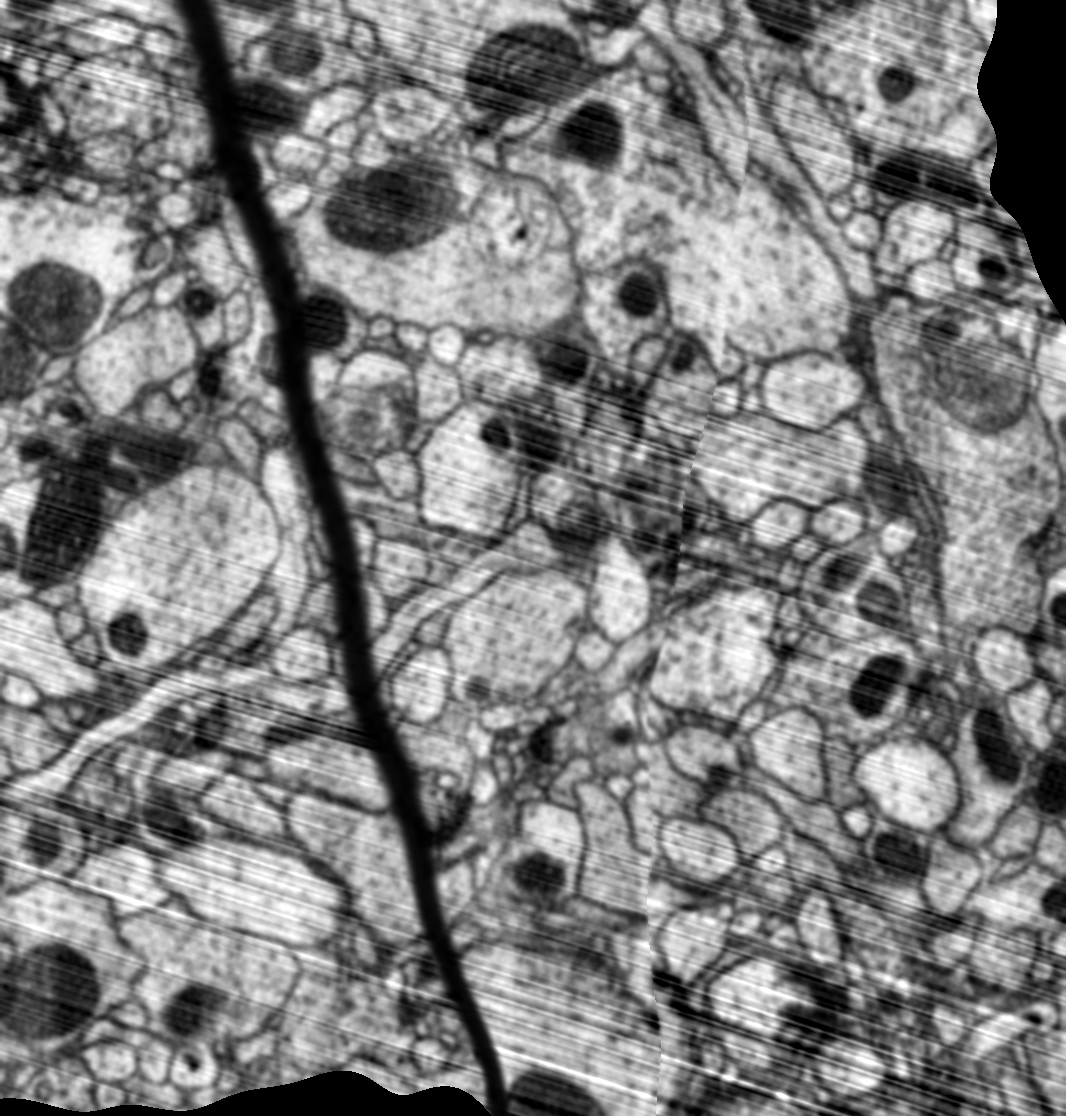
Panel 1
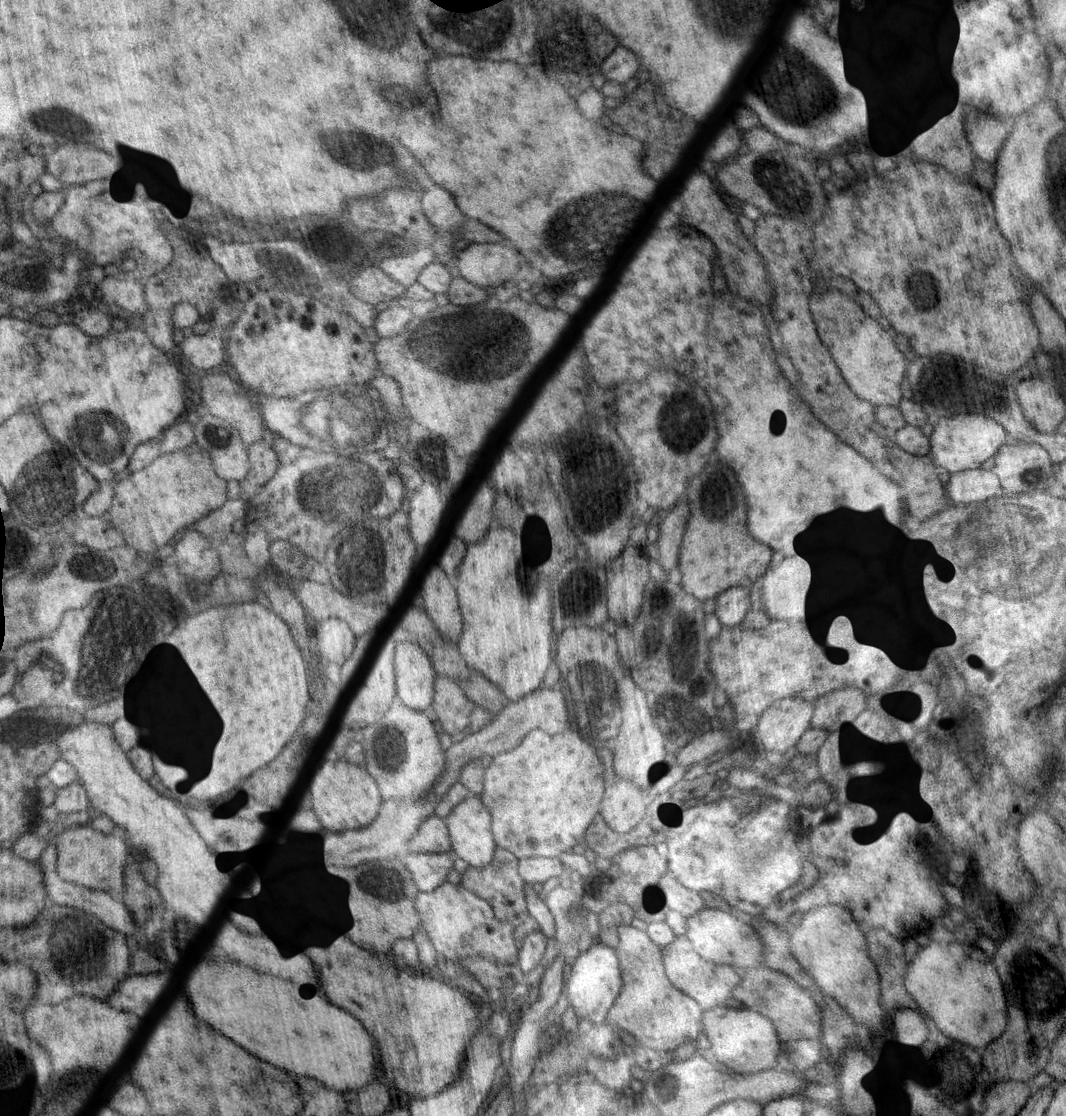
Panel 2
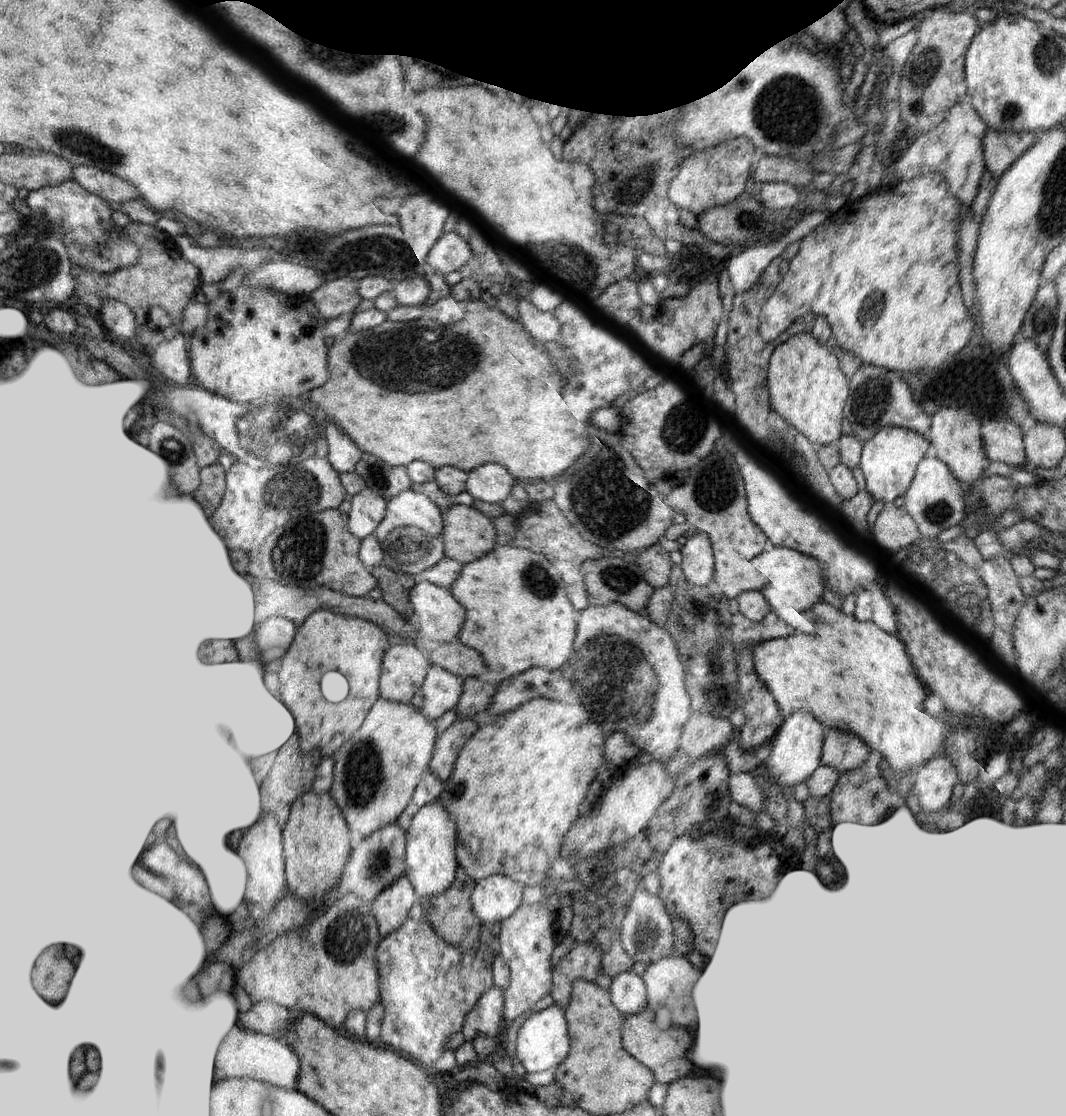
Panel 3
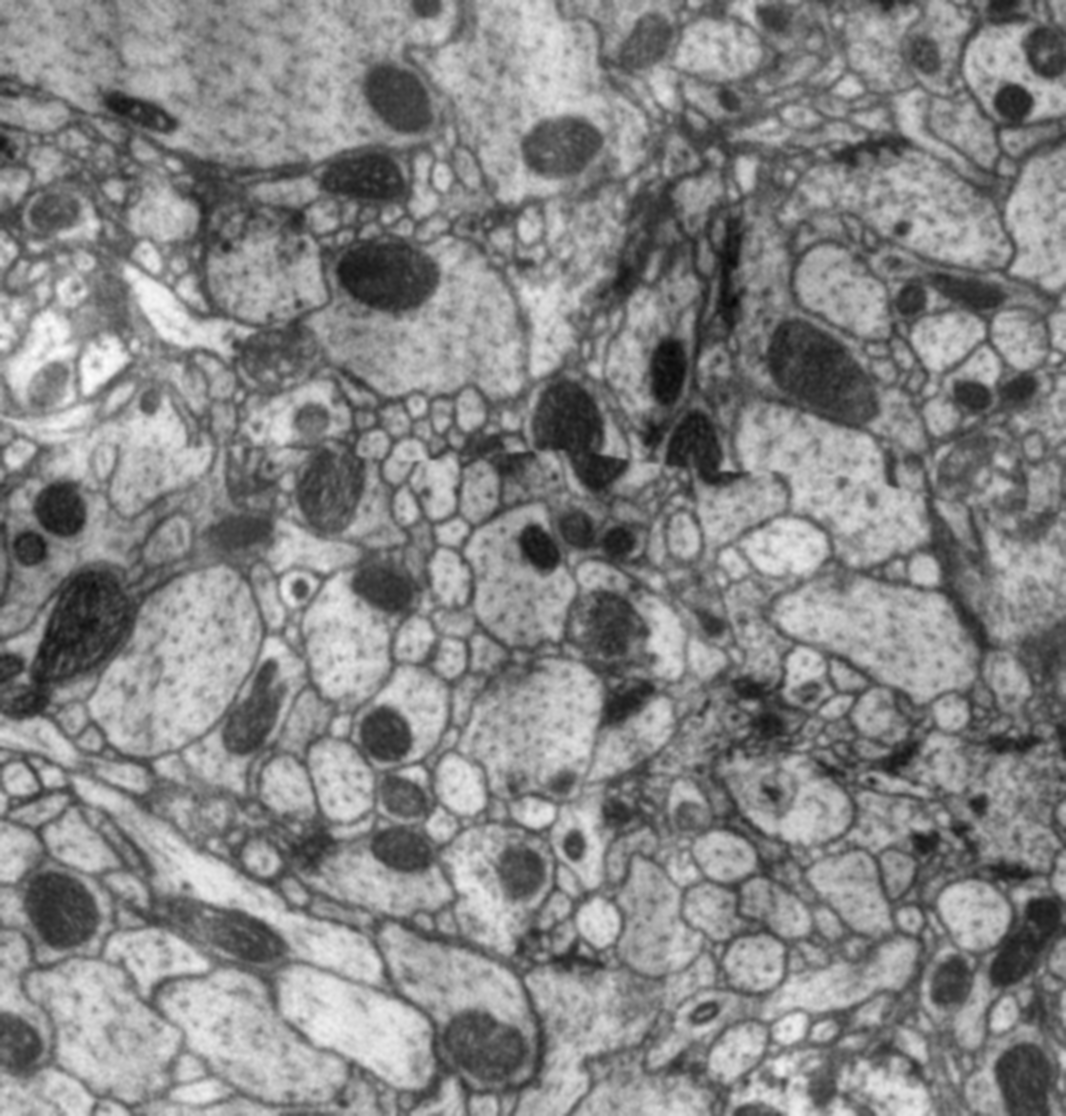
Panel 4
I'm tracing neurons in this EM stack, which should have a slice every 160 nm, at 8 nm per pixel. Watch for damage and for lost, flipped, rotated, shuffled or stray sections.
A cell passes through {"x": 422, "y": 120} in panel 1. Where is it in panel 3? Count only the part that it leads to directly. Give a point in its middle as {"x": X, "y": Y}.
{"x": 450, "y": 254}

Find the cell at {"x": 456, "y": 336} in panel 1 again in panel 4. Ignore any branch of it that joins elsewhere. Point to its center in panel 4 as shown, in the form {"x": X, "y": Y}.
{"x": 470, "y": 411}

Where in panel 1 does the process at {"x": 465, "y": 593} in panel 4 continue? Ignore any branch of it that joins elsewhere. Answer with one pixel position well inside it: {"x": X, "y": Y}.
{"x": 399, "y": 473}

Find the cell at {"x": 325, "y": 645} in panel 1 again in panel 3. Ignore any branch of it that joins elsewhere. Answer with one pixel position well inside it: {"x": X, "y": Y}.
{"x": 258, "y": 868}

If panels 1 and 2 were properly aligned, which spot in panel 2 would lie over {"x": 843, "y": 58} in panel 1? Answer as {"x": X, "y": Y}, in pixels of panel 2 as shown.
{"x": 878, "y": 258}

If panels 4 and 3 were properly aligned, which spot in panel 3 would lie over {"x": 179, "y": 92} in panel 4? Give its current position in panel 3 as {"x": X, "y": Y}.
{"x": 160, "y": 148}

